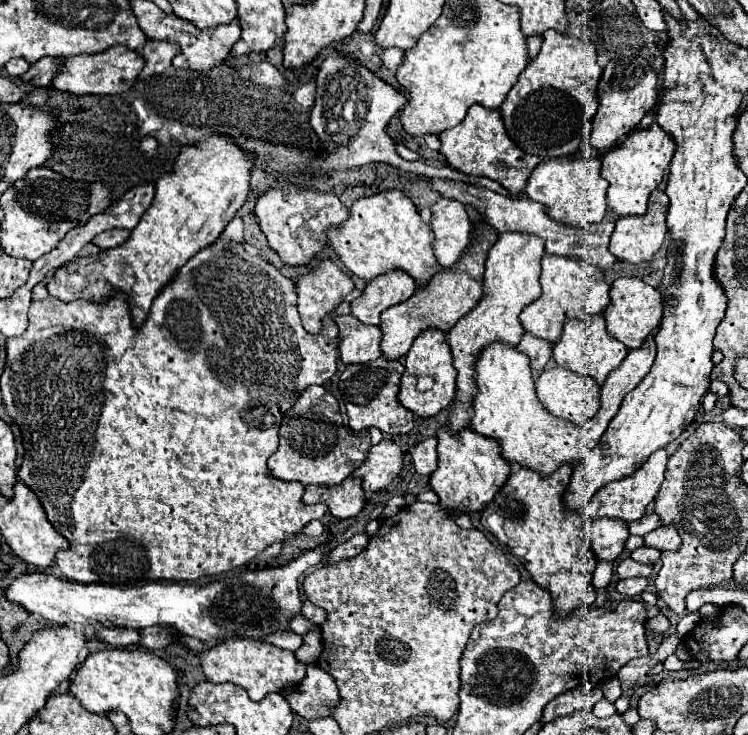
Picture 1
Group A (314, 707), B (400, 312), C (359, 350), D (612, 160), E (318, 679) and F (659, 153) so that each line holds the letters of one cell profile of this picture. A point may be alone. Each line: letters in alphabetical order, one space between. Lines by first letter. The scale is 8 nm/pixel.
A E
B
C
D F

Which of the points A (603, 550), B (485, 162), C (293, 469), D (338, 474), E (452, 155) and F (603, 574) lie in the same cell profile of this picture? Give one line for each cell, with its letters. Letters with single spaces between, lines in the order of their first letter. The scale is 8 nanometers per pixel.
A
B E
C D
F

